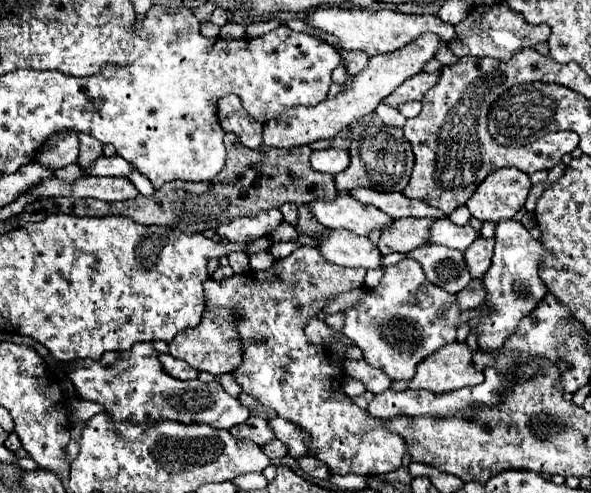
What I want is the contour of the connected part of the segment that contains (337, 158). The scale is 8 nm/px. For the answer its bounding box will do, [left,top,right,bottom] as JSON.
[310,148,350,176]

